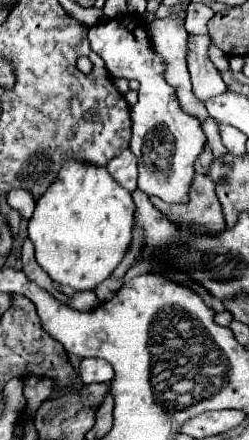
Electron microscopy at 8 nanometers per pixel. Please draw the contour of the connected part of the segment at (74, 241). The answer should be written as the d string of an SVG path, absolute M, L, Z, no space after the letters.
M70 160L58 172L58 180L36 200L36 210L28 222L28 236L36 248L36 262L50 274L52 280L62 286L72 286L76 290L94 290L110 272L120 264L126 248L132 242L132 224L134 224L134 200L112 176L106 172L106 166L82 164Z

